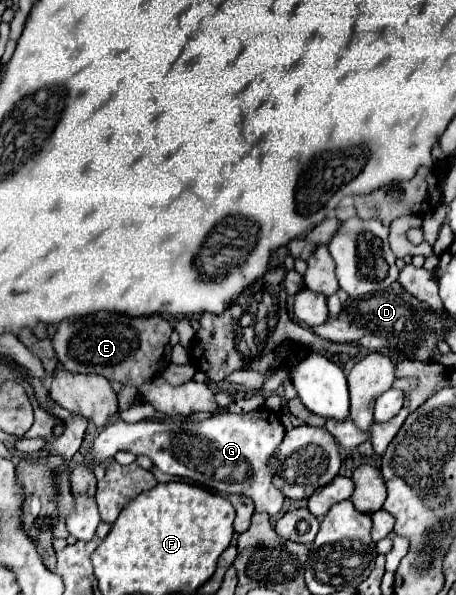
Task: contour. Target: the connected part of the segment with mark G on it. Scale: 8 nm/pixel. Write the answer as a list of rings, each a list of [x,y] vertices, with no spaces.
[[[252,410],[246,414],[214,414],[200,422],[190,422],[186,418],[168,418],[164,420],[142,420],[128,424],[124,420],[108,424],[98,438],[86,464],[106,462],[116,452],[126,450],[136,456],[148,456],[158,470],[172,476],[188,478],[204,488],[226,492],[226,494],[246,494],[254,500],[256,512],[266,512],[270,516],[278,514],[284,496],[272,484],[272,470],[268,470],[268,460],[284,438],[284,426],[272,410]]]

